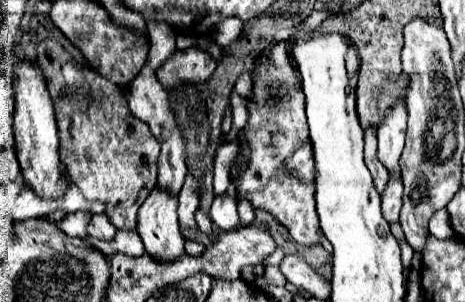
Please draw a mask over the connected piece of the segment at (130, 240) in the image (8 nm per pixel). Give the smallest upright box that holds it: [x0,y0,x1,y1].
[88,231,146,257]

